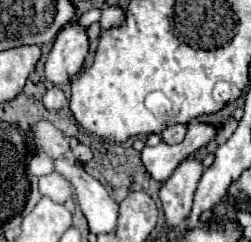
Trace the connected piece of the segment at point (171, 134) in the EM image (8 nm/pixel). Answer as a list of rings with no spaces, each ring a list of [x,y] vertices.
[[[172,125],[172,127],[164,129],[164,131],[160,133],[160,137],[162,137],[164,143],[176,145],[176,143],[180,143],[180,141],[184,139],[184,133],[186,133],[186,125]]]

